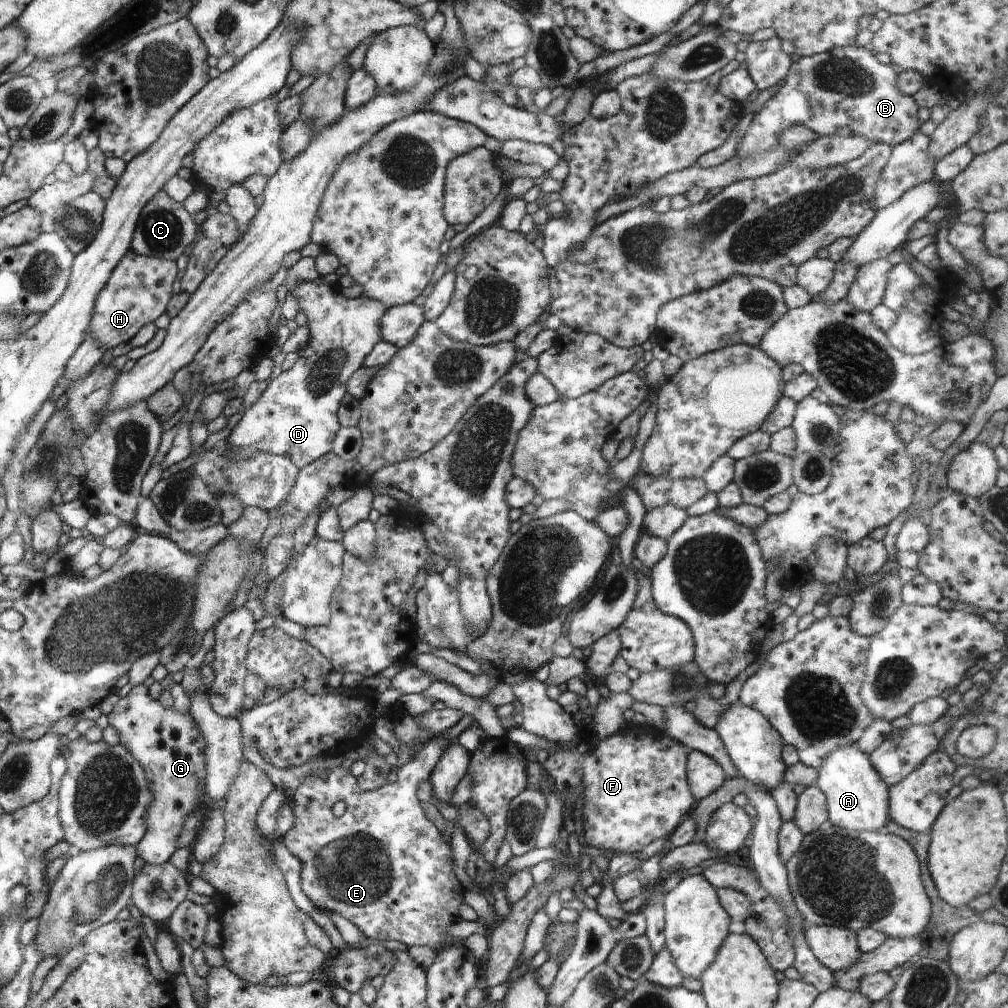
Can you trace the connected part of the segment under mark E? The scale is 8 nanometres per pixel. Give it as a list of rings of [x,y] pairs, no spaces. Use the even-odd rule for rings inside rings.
[[[446,731],[440,735],[433,735],[426,739],[423,748],[417,752],[417,756],[397,771],[397,780],[393,783],[387,782],[384,786],[372,789],[371,791],[362,791],[358,784],[358,777],[354,776],[349,768],[334,765],[331,769],[326,770],[324,776],[320,778],[316,773],[310,775],[302,784],[291,794],[289,801],[293,808],[295,818],[294,824],[284,833],[282,844],[286,846],[289,852],[294,855],[301,864],[300,869],[300,886],[302,892],[308,897],[317,909],[330,913],[336,913],[343,916],[346,920],[357,926],[369,940],[373,943],[385,941],[398,941],[407,947],[427,946],[438,952],[442,947],[454,940],[454,926],[462,920],[460,907],[466,892],[463,884],[458,880],[453,867],[453,852],[449,843],[442,839],[443,834],[438,828],[424,815],[424,809],[420,805],[421,800],[418,798],[417,790],[424,781],[428,781],[437,762],[442,758],[452,742],[445,736]],[[343,801],[346,803],[347,810],[341,817],[336,817],[332,813],[332,806],[335,802]]]

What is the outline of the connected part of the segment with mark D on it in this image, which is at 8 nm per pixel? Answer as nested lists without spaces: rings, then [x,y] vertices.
[[[321,278],[299,284],[291,294],[299,300],[299,310],[307,314],[307,325],[310,331],[308,346],[299,350],[300,356],[291,369],[282,371],[250,409],[246,409],[241,420],[231,430],[226,443],[235,450],[237,459],[249,459],[256,453],[265,452],[273,455],[288,455],[294,464],[301,469],[326,454],[332,453],[332,441],[341,424],[337,415],[340,401],[347,393],[346,383],[349,378],[363,366],[364,359],[380,341],[379,318],[386,308],[378,301],[360,296],[346,299],[341,296],[342,287],[337,283],[326,285]]]

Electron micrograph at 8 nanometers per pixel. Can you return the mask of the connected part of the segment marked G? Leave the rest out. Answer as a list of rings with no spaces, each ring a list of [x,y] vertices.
[[[144,683],[135,685],[128,696],[118,700],[107,717],[121,743],[142,762],[150,782],[154,782],[153,802],[145,818],[148,832],[137,844],[138,859],[141,864],[164,864],[179,848],[177,840],[186,815],[206,803],[203,782],[207,773],[207,743],[204,735],[188,711],[179,711],[174,706],[165,708],[158,699],[150,697]]]

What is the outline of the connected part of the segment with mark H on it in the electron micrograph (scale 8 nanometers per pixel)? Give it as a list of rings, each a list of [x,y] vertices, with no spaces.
[[[130,250],[98,296],[88,334],[94,335],[105,350],[122,342],[130,342],[145,324],[153,323],[160,314],[167,312],[168,302],[173,298],[172,286],[176,274],[178,274],[176,262],[147,257]]]

